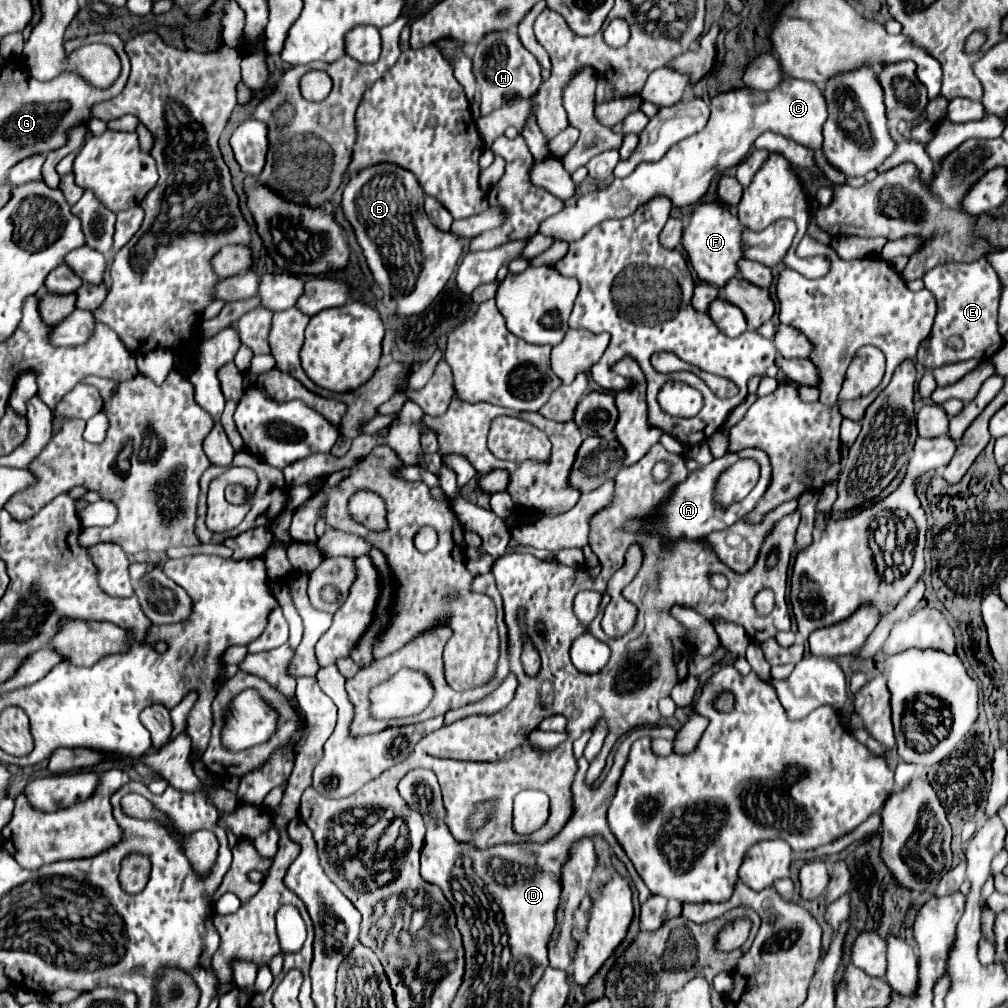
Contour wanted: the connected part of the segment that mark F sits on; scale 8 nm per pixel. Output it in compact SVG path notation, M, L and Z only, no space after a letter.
M703 202L693 208L689 224L683 228L681 244L699 280L721 288L731 276L737 274L737 260L743 258L739 248L741 228L743 226L739 224L739 220L729 212L723 202Z

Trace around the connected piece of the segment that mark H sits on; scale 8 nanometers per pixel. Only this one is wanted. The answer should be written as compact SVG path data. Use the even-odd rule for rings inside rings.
M513 30L489 32L479 40L473 54L473 76L479 88L481 116L487 116L493 110L513 102L529 100L539 92L541 86L541 66L537 64L535 56L519 42L519 36Z

